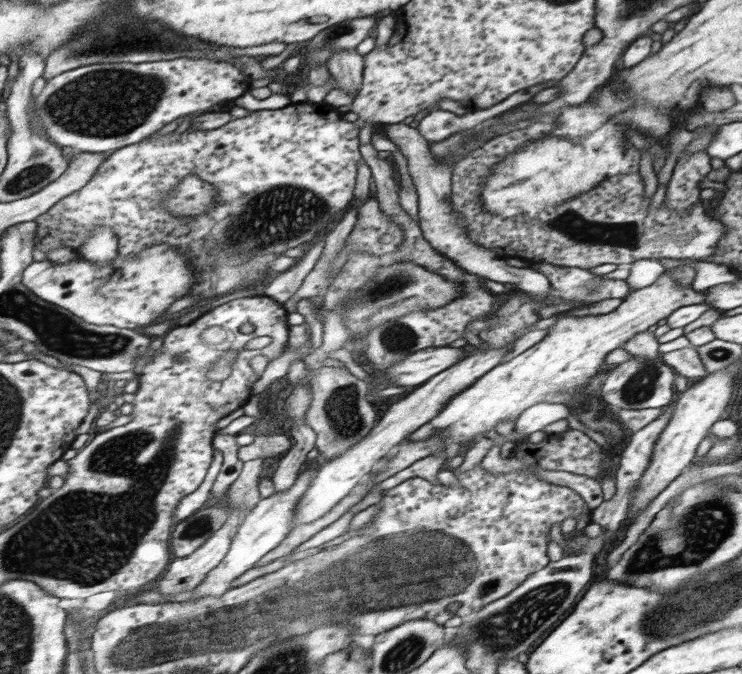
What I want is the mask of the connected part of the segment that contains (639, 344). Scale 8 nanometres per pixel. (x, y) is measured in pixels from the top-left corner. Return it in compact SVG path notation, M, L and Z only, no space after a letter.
M646 330L635 333L635 336L622 346L627 354L633 355L633 359L627 359L626 362L612 367L600 386L599 398L613 409L640 410L669 405L673 394L671 386L674 371L662 362L657 346L657 339L653 337L653 333Z

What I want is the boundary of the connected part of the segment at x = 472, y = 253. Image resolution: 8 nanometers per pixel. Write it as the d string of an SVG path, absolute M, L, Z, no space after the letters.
M398 122L392 125L382 125L380 129L407 161L408 174L417 194L418 227L422 232L422 237L432 248L469 274L476 274L482 280L489 279L501 284L514 284L516 290L522 291L528 297L534 300L545 300L550 304L552 301L549 297L551 285L545 275L529 268L529 263L519 268L508 266L505 260L499 258L493 250L487 250L467 240L467 232L461 226L463 218L455 214L449 204L451 166L438 162L438 159L429 151L428 142L417 132L417 128Z

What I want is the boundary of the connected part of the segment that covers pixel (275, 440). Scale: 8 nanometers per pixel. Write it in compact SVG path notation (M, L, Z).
M285 435L257 436L251 444L239 447L236 456L241 462L255 459L255 457L265 460L270 456L283 455L291 446L292 440Z

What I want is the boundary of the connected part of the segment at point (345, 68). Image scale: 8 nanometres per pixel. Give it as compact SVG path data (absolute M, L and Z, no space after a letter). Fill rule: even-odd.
M337 50L326 64L330 76L337 82L336 88L355 96L362 81L363 57L353 50Z

